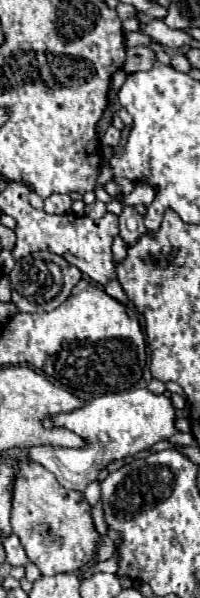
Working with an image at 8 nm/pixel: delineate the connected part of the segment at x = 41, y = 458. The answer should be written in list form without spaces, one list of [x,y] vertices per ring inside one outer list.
[[[134,387],[125,392],[109,392],[101,394],[87,402],[85,406],[69,412],[59,414],[51,420],[45,420],[45,426],[55,424],[73,430],[77,436],[81,436],[89,446],[85,448],[27,448],[27,456],[41,466],[45,466],[49,472],[55,474],[57,482],[75,492],[83,492],[89,482],[97,480],[97,472],[107,468],[113,460],[123,460],[127,456],[133,456],[145,448],[151,448],[159,440],[171,438],[175,428],[175,406],[169,396],[165,394],[153,394],[147,388]]]

